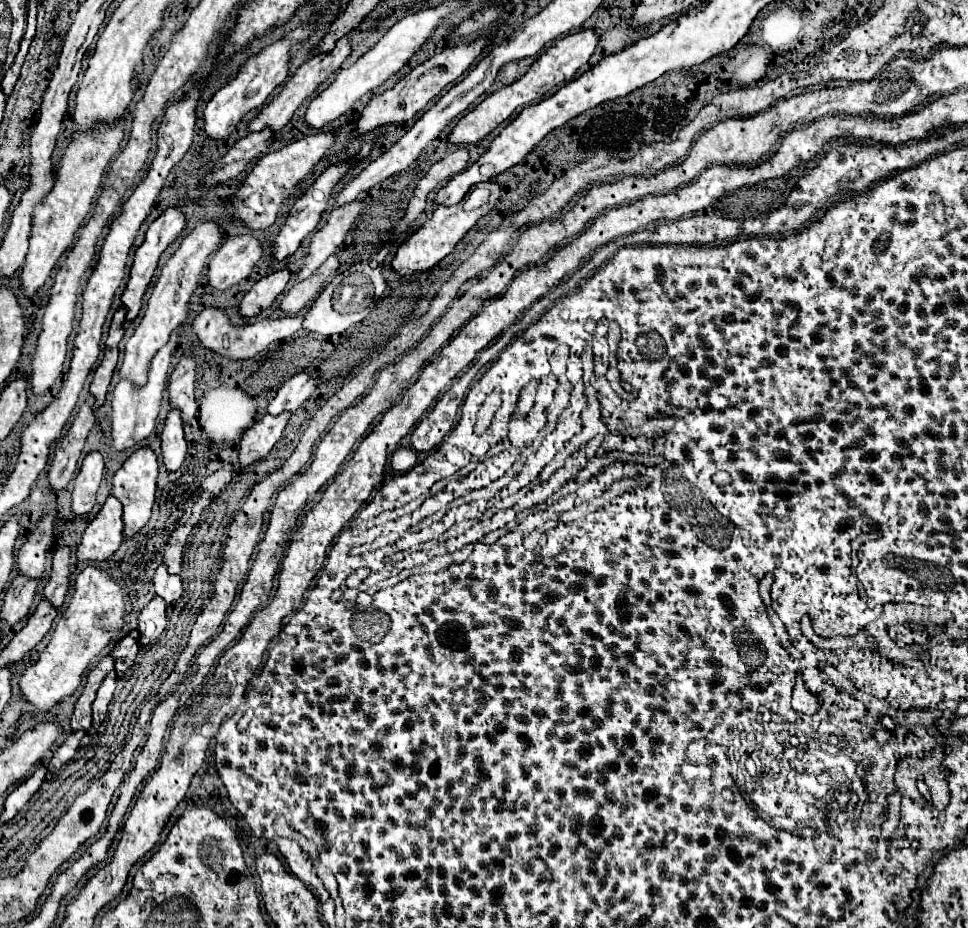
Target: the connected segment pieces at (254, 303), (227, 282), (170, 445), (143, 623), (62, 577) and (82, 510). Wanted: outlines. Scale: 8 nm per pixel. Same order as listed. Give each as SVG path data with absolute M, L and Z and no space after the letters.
M281 269L281 271L273 271L269 275L265 275L263 279L259 279L243 297L239 311L245 317L253 317L259 315L263 309L271 307L271 303L277 299L277 295L283 293L283 289L287 287L291 277L289 269Z
M257 235L229 237L209 263L209 285L215 289L227 289L247 279L263 257L263 245Z
M171 409L161 433L161 449L163 449L163 461L167 471L177 471L187 455L187 441L183 435L185 433L183 427L185 421L179 409Z
M153 597L151 603L145 605L145 609L139 615L137 629L141 631L139 643L147 645L155 641L167 627L167 603L159 597Z
M67 545L59 547L53 553L53 571L51 571L51 579L45 585L43 595L55 607L63 605L65 595L67 595L67 591L71 587L71 563L69 563L69 555L71 555L71 549Z
M91 451L83 459L83 465L79 469L79 475L75 479L75 489L73 489L73 503L71 503L73 513L85 515L91 511L91 507L95 505L95 493L99 489L103 469L105 469L105 463L101 453Z

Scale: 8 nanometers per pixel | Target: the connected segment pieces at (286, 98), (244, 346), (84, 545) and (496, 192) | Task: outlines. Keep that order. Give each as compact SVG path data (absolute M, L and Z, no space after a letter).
M345 35L345 37L341 37L341 39L335 43L333 51L329 51L329 53L319 53L319 55L315 55L313 59L309 59L307 63L303 63L303 65L295 71L295 75L285 83L283 91L251 121L249 131L261 131L261 129L265 129L265 127L271 127L275 133L279 133L279 131L289 123L289 119L293 117L293 113L297 111L297 107L299 107L307 97L311 97L311 95L319 89L319 85L321 85L329 75L333 75L335 71L341 69L343 61L349 57L351 49L353 49L351 37Z
M205 307L193 321L193 331L197 333L197 339L201 341L201 345L205 349L217 351L221 355L227 355L231 359L249 359L255 357L259 351L263 351L269 343L273 341L283 341L283 339L291 339L295 335L295 331L299 331L303 325L303 317L267 317L261 319L257 323L245 323L245 325L233 325L229 315L219 309L219 307Z
M109 495L103 509L87 525L83 541L77 549L77 559L81 563L105 561L117 551L121 541L123 541L123 509L117 497Z
M489 181L489 183L481 185L481 187L491 191L489 203L485 203L483 207L473 209L473 211L465 211L465 209L463 209L465 199L459 201L457 205L449 205L449 207L447 207L447 205L439 205L439 207L433 211L433 217L431 217L421 229L417 229L417 231L397 249L397 255L395 255L393 263L391 263L393 269L399 271L401 275L413 275L413 273L431 269L431 267L433 267L435 263L439 263L445 255L449 255L449 253L455 249L455 245L465 237L465 233L467 233L469 229L473 229L473 227L477 225L477 221L479 221L481 217L485 217L485 215L497 205L497 201L499 201L499 197L501 197L501 187L499 187L497 181Z

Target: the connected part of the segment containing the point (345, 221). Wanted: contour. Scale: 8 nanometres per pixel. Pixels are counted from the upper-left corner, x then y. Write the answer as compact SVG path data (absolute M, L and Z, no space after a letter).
M351 201L339 209L331 209L323 227L319 227L309 239L309 255L301 265L297 281L307 279L315 269L323 265L323 261L337 251L337 247L345 241L345 235L353 227L355 219L361 215L363 203Z

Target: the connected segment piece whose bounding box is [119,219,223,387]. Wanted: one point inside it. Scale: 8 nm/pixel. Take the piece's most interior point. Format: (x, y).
(167, 307)

